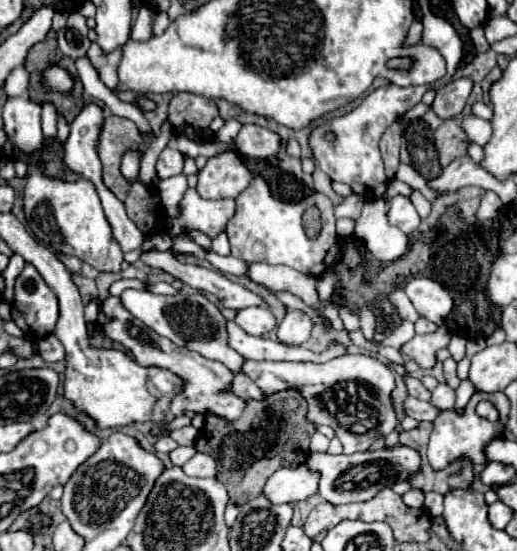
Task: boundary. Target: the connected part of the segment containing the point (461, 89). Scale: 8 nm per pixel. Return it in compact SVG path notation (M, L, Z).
M459 77L459 79L451 81L449 85L445 85L437 91L437 97L433 101L433 111L441 119L451 119L451 117L459 115L467 103L471 89L473 89L473 79L469 79L469 77Z

